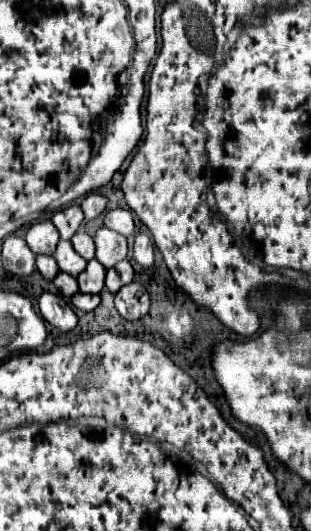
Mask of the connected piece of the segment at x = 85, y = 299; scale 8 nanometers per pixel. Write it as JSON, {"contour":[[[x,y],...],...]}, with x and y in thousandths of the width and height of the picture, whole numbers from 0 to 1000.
{"contour":[[[244,552],[225,559],[232,574],[251,578],[257,586],[302,586],[322,571],[322,556],[270,556],[270,552]]]}

